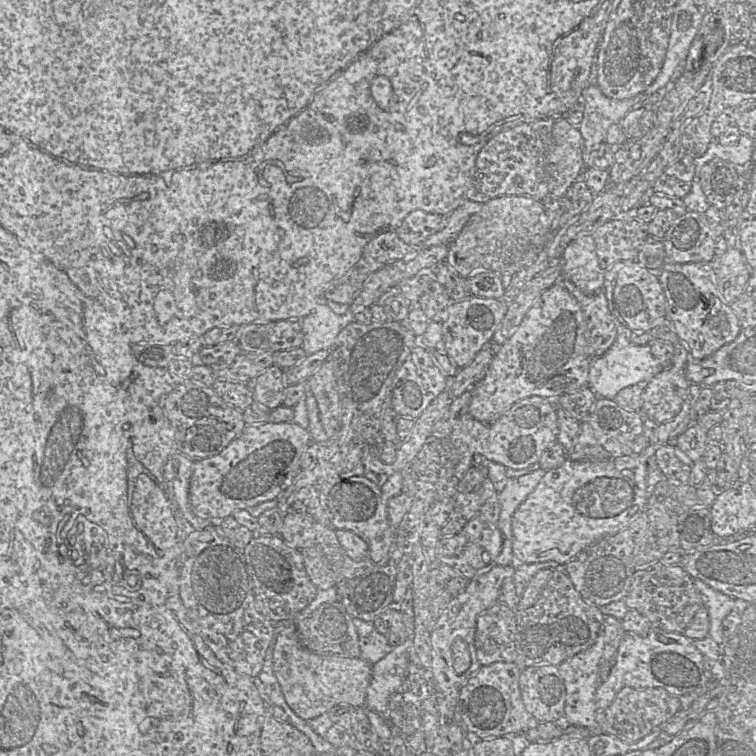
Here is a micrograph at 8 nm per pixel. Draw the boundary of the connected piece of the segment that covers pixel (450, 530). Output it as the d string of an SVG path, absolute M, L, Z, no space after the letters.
M482 487L479 491L462 492L455 495L455 506L447 521L440 526L442 536L453 536L460 532L468 521L480 511Z

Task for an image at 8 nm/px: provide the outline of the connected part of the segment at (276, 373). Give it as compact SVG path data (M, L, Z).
M271 366L257 376L250 387L253 392L254 403L258 403L274 410L282 406L283 391L287 386L283 381L283 369Z

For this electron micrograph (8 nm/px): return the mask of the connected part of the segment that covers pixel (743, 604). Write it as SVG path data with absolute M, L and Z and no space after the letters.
M693 579L693 582L700 592L704 606L708 611L710 622L708 635L717 644L722 645L727 639L722 632L722 622L724 618L731 612L741 614L748 607L750 602L728 596L713 589L699 579Z

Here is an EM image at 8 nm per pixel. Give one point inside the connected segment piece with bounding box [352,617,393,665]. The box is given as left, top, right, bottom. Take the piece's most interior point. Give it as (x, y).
(374, 646)

